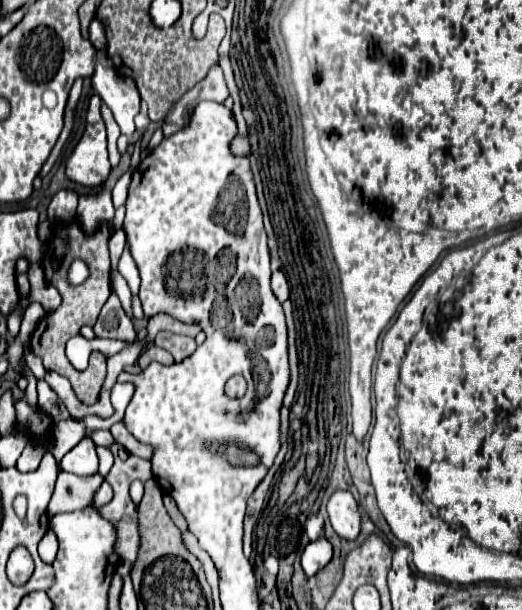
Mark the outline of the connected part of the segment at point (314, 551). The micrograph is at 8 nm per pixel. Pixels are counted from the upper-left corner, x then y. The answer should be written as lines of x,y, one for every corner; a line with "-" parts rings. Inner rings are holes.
319,538
315,542
309,542
301,554
301,566
305,570
305,574
311,578
315,576
323,566
327,566
327,562
333,556
333,548
327,542
327,538

